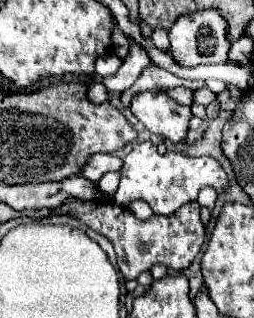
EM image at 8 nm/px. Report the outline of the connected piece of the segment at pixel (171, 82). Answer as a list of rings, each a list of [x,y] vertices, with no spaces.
[[[149,65],[143,69],[134,85],[120,95],[120,101],[122,101],[124,107],[128,107],[130,101],[132,101],[132,97],[138,95],[138,93],[142,93],[142,91],[146,91],[146,89],[173,89],[179,86],[196,91],[196,89],[202,89],[204,87],[204,80],[189,81],[180,79],[161,67]]]

